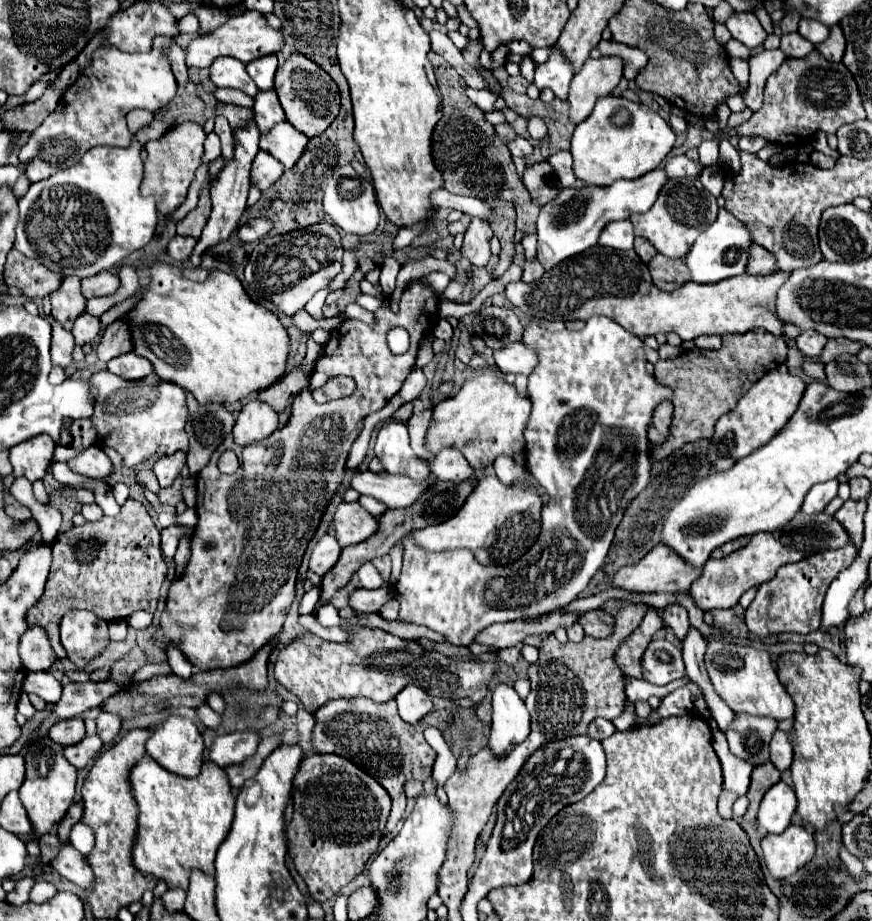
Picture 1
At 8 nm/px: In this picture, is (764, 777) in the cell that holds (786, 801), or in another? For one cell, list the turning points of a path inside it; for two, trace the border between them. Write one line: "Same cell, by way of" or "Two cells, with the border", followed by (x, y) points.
Two cells, with the border (758, 828), (757, 812), (760, 803), (762, 802), (764, 795), (774, 785), (776, 785), (776, 783), (779, 783), (781, 781)

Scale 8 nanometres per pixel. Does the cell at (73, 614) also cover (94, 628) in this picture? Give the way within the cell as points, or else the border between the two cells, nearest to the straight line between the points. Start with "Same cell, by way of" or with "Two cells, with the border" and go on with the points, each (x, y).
Same cell, by way of (85, 621)

